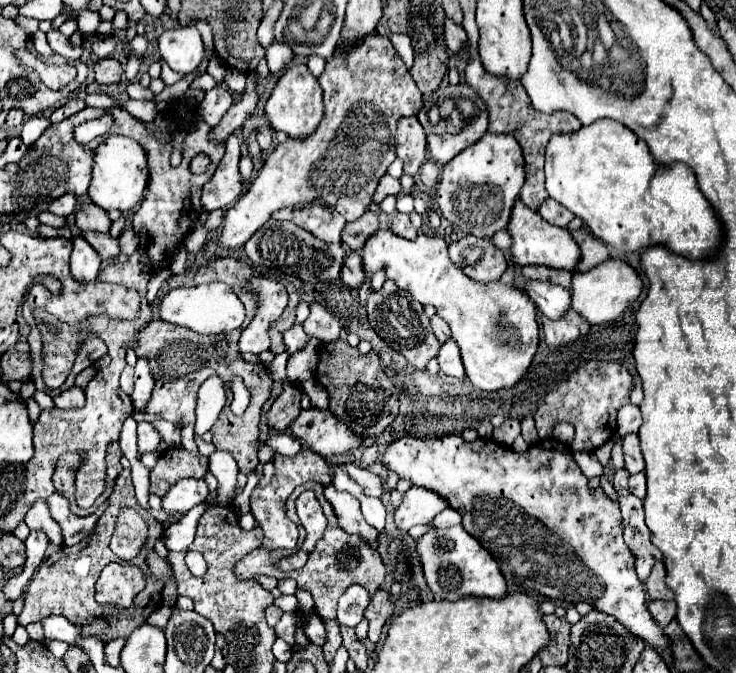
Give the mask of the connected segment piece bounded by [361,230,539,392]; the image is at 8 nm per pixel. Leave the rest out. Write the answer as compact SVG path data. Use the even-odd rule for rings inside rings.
M377 230L361 248L361 258L367 276L375 274L377 270L385 270L387 278L391 278L401 290L409 290L421 304L433 304L437 308L437 314L451 326L451 336L461 350L465 374L477 390L495 392L501 388L511 388L525 378L539 346L539 324L535 304L527 298L527 294L523 294L519 286L505 286L501 282L495 282L495 286L477 286L457 266L453 266L447 254L447 242L437 236L417 236L415 240L403 240L391 230Z

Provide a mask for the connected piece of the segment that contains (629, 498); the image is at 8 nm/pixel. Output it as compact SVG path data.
M619 468L613 476L613 486L619 492L619 506L623 512L623 528L625 528L625 544L637 556L635 568L639 580L645 582L653 564L657 562L655 556L663 556L657 546L651 542L651 532L643 520L643 502L631 494L629 490L629 472Z

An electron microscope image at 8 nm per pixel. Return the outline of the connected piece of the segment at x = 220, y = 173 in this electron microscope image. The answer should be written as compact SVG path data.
M229 134L227 138L227 152L223 156L223 162L219 164L215 176L207 186L203 186L203 206L207 212L217 210L217 208L229 208L239 200L243 194L243 180L239 174L239 158L237 158L237 148L239 142L235 140L237 134Z

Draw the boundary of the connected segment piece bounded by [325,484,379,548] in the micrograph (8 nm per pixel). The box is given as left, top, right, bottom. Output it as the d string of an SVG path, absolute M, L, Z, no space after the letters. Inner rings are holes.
M329 484L325 488L325 498L329 500L329 504L333 506L337 518L339 518L339 526L343 530L347 530L349 534L359 534L361 538L365 538L373 548L377 548L377 536L379 530L375 530L373 526L369 526L361 514L359 502L357 498L353 498L349 492L339 492L335 490L333 484Z

